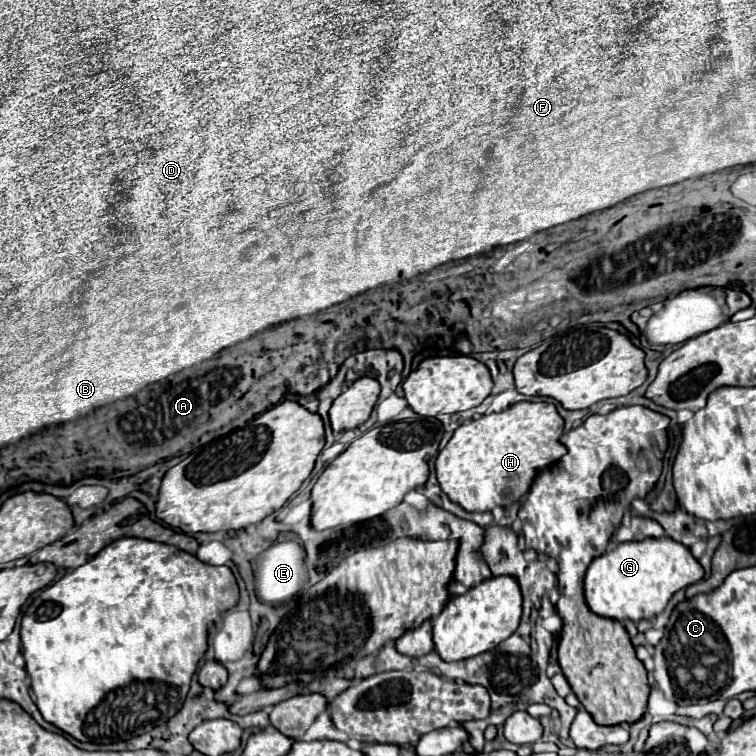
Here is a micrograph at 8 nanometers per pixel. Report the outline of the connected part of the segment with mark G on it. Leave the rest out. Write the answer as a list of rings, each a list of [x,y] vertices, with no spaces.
[[[669,536],[625,542],[591,562],[585,574],[585,598],[589,608],[603,618],[613,618],[619,622],[639,622],[643,618],[651,620],[665,610],[677,590],[699,582],[703,574],[701,564],[693,558],[689,548]]]

